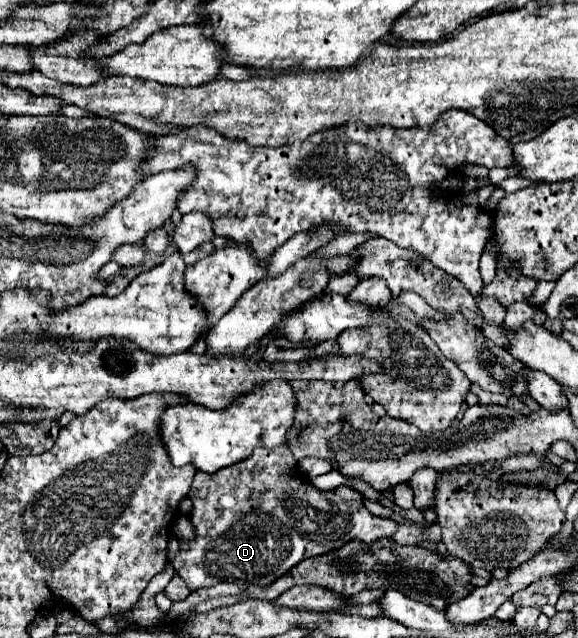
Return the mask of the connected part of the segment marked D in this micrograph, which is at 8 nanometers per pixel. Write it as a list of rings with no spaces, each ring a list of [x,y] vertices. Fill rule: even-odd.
[[[284,446],[282,450],[256,450],[250,458],[242,460],[242,462],[236,462],[232,466],[226,466],[214,474],[206,474],[206,472],[196,472],[194,476],[194,482],[192,482],[192,488],[190,488],[190,494],[192,498],[192,512],[190,512],[190,520],[194,522],[196,526],[196,534],[198,538],[194,542],[180,542],[180,552],[176,554],[176,558],[172,560],[178,576],[182,576],[182,580],[190,586],[190,590],[198,590],[198,588],[206,588],[206,586],[214,586],[218,582],[234,582],[234,584],[258,584],[258,586],[268,586],[272,584],[274,580],[278,580],[282,574],[286,574],[298,560],[296,558],[312,558],[312,556],[318,556],[318,554],[326,554],[330,550],[336,550],[338,546],[342,546],[342,542],[348,542],[350,538],[362,538],[364,542],[372,542],[372,540],[378,540],[382,536],[392,536],[396,534],[398,530],[398,522],[390,520],[390,518],[378,518],[374,514],[370,514],[370,510],[364,506],[362,502],[362,496],[360,492],[356,492],[354,488],[350,486],[338,486],[336,490],[326,490],[326,492],[320,492],[318,488],[314,488],[308,480],[304,482],[302,474],[300,474],[300,468],[290,452],[288,446]]]

